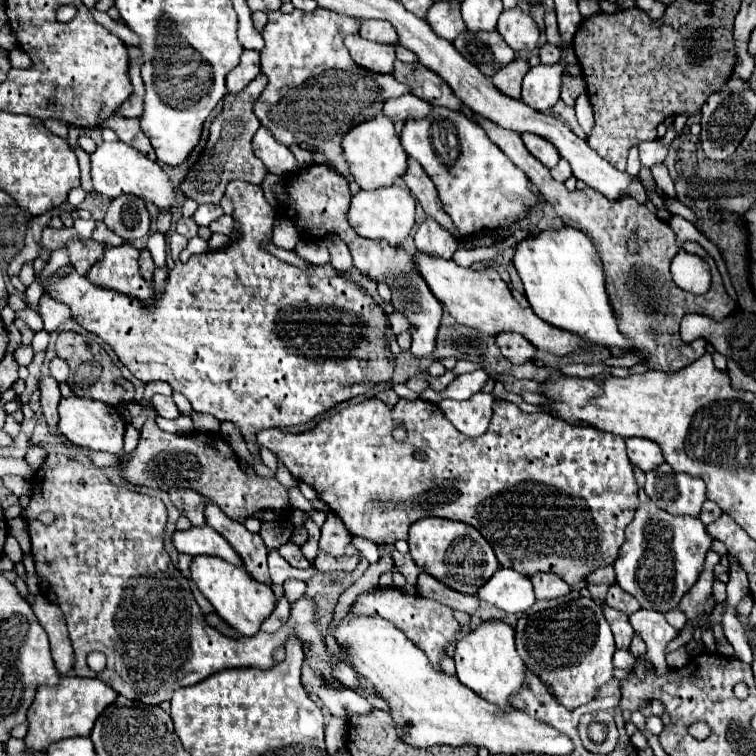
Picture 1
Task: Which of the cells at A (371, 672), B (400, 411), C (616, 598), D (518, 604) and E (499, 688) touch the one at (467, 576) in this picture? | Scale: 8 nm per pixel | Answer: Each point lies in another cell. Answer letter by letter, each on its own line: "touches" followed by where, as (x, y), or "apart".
A: apart
B: touches (461, 522)
C: apart
D: touches (487, 579)
E: apart

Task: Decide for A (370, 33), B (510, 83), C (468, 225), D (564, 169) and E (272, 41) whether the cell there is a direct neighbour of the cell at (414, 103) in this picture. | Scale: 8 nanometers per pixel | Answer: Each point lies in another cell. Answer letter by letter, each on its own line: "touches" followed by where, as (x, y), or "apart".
A: apart
B: apart
C: touches (420, 118)
D: apart
E: touches (394, 98)

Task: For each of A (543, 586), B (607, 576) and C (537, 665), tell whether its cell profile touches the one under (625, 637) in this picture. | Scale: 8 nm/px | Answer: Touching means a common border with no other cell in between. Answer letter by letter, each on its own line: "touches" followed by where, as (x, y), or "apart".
A: apart
B: apart
C: touches (609, 628)

